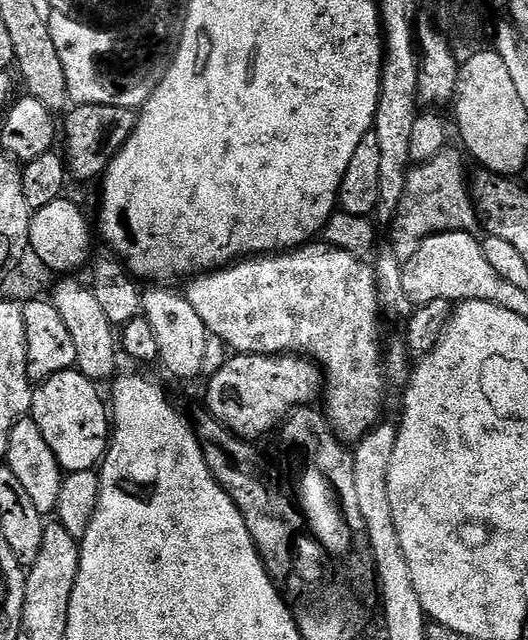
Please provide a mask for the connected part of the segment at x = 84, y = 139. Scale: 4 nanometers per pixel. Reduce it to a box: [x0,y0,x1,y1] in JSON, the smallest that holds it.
[64,104,138,182]

